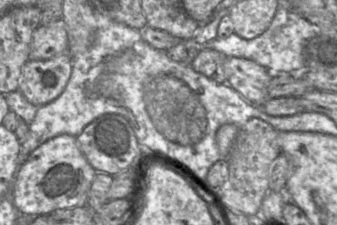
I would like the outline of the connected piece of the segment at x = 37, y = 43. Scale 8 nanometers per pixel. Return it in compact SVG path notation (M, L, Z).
M63 20L40 25L32 35L30 60L47 60L68 51L68 35Z

